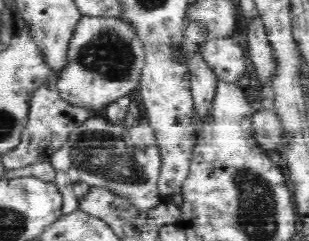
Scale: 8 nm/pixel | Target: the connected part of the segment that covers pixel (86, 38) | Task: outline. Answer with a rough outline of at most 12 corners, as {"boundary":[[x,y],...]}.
{"boundary":[[81,16],[60,96],[94,114],[139,86],[142,43],[116,16]]}

